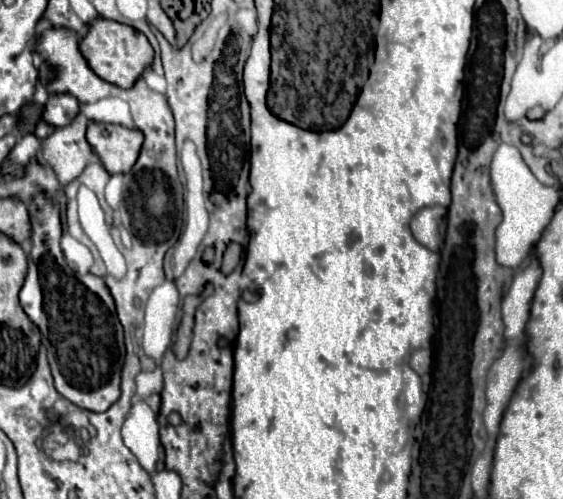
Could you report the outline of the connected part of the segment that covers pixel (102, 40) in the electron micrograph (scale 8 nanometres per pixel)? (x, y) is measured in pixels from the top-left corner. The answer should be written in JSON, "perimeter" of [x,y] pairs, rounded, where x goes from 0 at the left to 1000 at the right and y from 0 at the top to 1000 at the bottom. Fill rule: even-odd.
{"perimeter":[[[169,38],[162,46],[162,58],[155,66],[155,74],[147,74],[144,82],[144,106],[151,110],[158,134],[187,162],[229,178],[236,174],[236,166],[250,154],[250,146],[268,134],[272,126],[272,94],[265,86],[265,78],[243,62],[233,50],[218,50],[208,42],[194,42],[194,38]]]}

